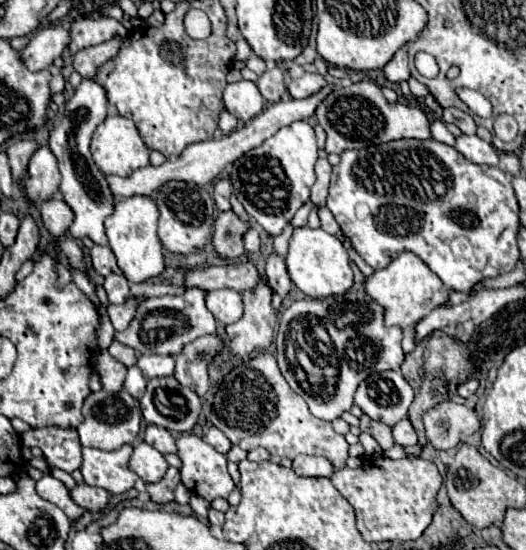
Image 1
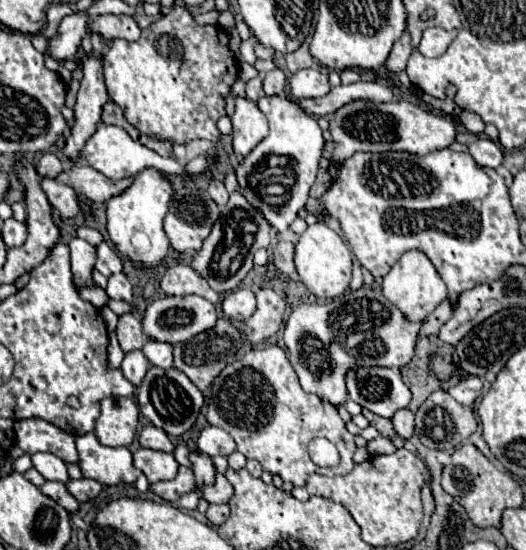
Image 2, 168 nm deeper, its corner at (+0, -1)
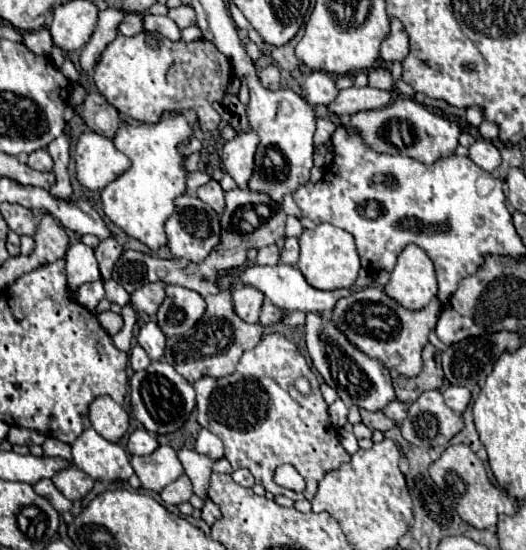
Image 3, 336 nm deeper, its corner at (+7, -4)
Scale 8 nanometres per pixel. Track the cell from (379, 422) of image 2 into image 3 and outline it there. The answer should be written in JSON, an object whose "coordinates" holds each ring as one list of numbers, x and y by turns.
{"coordinates":[[361,409,361,419,363,419,363,423,371,429,371,431,387,431,387,429,391,429,395,423,391,421,391,419,387,419,381,411,377,411,377,413,371,413,371,411,365,411,365,409]]}

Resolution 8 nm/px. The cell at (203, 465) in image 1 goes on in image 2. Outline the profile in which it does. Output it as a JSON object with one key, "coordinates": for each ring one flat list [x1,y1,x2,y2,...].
{"coordinates":[[194,452,194,454,192,454,192,472,194,472,194,476,196,476,198,488,214,484,214,474,216,474,216,472,214,472,214,468,212,468,210,456,200,454,200,452]]}

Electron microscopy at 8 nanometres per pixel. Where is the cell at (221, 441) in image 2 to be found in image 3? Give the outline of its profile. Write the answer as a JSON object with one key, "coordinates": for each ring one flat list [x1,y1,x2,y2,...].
{"coordinates":[[201,429,199,437,197,437,197,443,195,443,195,451,203,453,203,455,209,455,215,461,215,459,223,457,223,443,209,429]]}

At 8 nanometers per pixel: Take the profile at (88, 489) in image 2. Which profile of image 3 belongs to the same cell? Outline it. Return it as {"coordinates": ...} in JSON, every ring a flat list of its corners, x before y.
{"coordinates":[[71,467,71,469,63,469,63,471,55,473,53,483,67,499,81,501,93,489,95,481,89,475,85,475,83,471]]}

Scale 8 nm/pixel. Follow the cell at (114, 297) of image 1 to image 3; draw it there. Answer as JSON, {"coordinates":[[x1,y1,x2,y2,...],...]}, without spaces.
{"coordinates":[[109,279,109,281,105,281,105,291,107,291,107,295,105,295,105,299,109,301,109,303,117,303,117,305,125,305,125,303,129,303,129,299,131,299,131,295,117,283,117,281,113,281,113,279]]}

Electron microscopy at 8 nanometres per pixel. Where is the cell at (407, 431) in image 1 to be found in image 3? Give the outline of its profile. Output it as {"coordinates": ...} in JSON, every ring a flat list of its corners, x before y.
{"coordinates":[[393,401,393,403,389,403,389,405,383,409,383,413,385,413,389,419,393,419,397,425,401,425,403,419,405,419,405,415,407,415,407,405,401,403,401,401]]}

